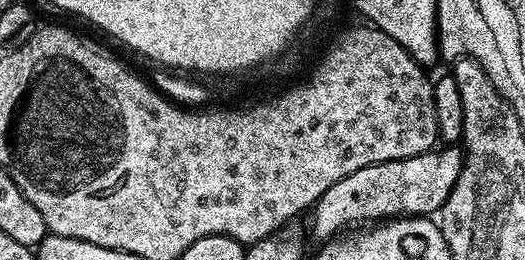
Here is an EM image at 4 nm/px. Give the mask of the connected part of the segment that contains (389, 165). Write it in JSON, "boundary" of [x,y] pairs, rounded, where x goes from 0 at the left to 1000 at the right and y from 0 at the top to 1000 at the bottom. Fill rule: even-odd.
{"boundary":[[[857,550],[777,612],[747,612],[686,642],[686,658],[670,658],[670,673],[648,688],[648,704],[632,704],[632,719],[625,719],[625,735],[617,735],[613,762],[594,792],[598,838],[590,850],[589,892],[594,912],[598,892],[606,935],[619,935],[642,915],[661,873],[690,873],[752,835],[819,835],[832,823],[876,673],[882,600],[882,577]]]}

